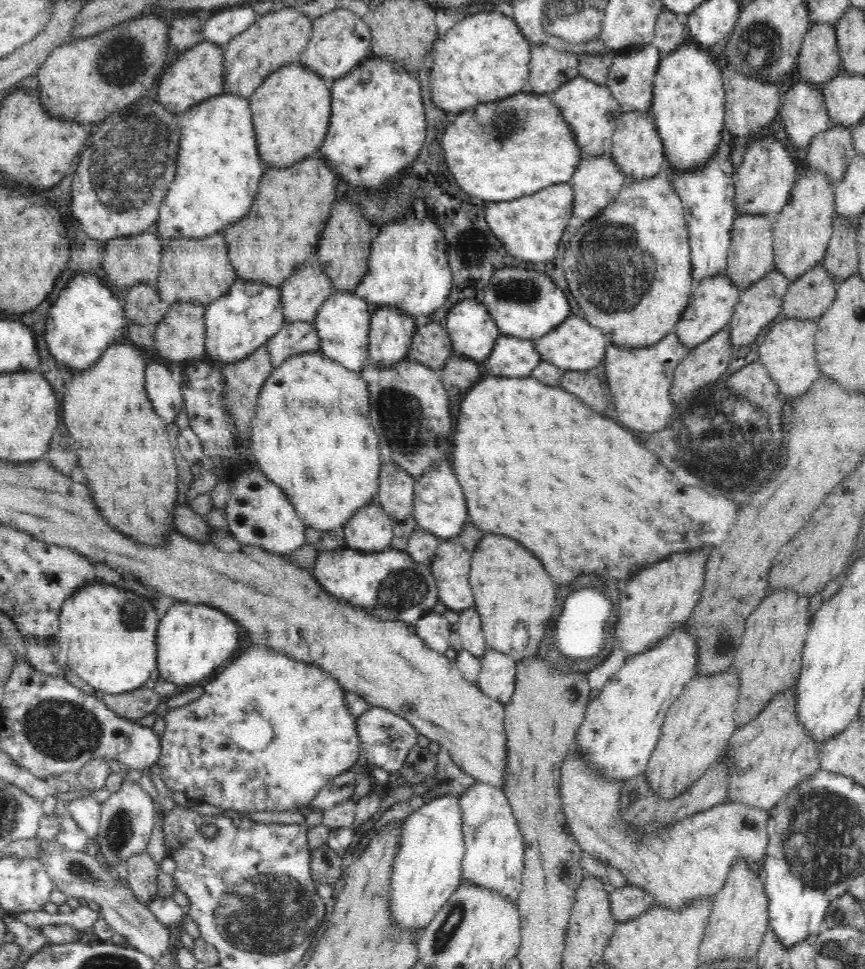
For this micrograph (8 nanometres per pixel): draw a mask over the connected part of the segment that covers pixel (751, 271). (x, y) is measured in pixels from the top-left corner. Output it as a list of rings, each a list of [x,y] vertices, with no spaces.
[[[737,215],[731,230],[728,253],[727,278],[741,291],[764,279],[775,270],[772,238],[772,219],[766,215]]]

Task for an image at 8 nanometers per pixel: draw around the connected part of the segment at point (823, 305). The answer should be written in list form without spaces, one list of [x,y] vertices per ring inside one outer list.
[[[823,264],[814,266],[788,286],[781,314],[786,319],[818,322],[835,299],[837,286],[838,283],[828,275]]]

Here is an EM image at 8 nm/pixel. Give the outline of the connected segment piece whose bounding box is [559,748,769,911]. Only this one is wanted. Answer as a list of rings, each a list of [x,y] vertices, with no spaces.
[[[577,748],[562,764],[559,787],[562,813],[584,854],[620,870],[629,885],[640,886],[652,893],[660,905],[679,911],[692,901],[713,898],[724,887],[732,863],[738,859],[744,859],[755,872],[763,870],[769,843],[768,811],[725,803],[678,820],[678,823],[640,839],[623,820],[621,796],[624,787],[624,781],[609,780],[595,772]]]

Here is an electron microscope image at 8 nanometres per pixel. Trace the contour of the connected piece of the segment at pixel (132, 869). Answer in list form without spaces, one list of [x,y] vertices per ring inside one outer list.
[[[147,851],[139,852],[127,858],[128,882],[127,885],[136,895],[136,899],[142,903],[149,903],[149,900],[159,896],[159,864]]]

